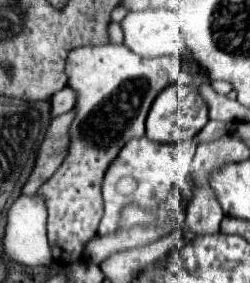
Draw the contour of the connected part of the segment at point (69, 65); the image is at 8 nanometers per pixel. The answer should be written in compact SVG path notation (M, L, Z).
M100 45L100 47L78 47L68 53L66 59L66 69L64 73L68 75L68 87L76 91L76 115L72 119L70 127L70 145L68 145L68 155L64 163L58 167L58 171L48 179L40 189L38 197L44 199L46 211L48 211L48 243L54 253L54 261L60 265L70 265L82 259L84 247L90 239L96 237L98 223L104 215L104 205L102 205L102 179L110 163L116 159L124 143L128 139L136 139L144 135L144 121L148 115L148 109L156 95L166 89L170 83L166 69L162 67L160 59L144 59L132 53L128 47L122 45Z

